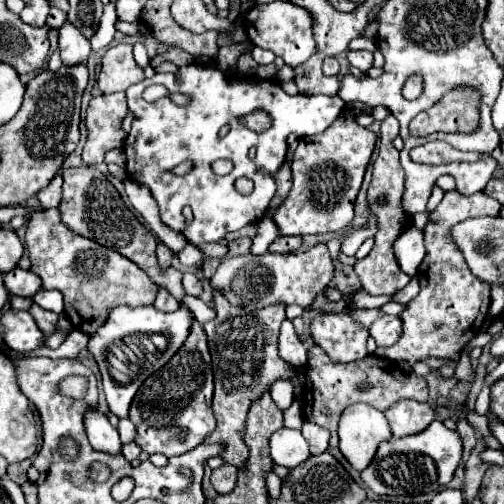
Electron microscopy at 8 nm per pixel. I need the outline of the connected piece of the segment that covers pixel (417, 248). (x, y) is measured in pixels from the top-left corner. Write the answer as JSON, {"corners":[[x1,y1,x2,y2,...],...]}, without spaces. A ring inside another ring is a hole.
{"corners":[[411,226,400,234,400,238,396,238,392,250,394,250,394,256,400,264,400,268,404,272,408,272,410,276,416,276,418,266,424,258,423,231]]}

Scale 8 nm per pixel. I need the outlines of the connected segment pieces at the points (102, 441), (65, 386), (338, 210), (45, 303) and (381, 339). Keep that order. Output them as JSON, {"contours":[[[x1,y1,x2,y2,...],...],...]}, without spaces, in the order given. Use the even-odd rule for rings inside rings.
{"contours":[[[90,410,86,414,86,434,90,440,90,446,98,452,106,452,106,454,120,454,122,452,122,442,118,436,118,430,108,422,108,418,98,412,98,410]],[[66,376,59,383,61,394,74,399,82,399,88,390,88,380,84,376]],[[344,110,336,122,320,136,306,136,294,150,292,162,292,190,284,204,274,210,274,220,280,234,306,236,322,232,338,232,354,218,354,200,360,190,366,166,370,162,376,136,356,124,356,114]],[[40,290,34,296,34,302,46,310,56,312,56,314,64,312,63,294,59,290]],[[380,316,370,328,370,336,376,340,376,346,392,346,400,334,402,322,398,316]]]}

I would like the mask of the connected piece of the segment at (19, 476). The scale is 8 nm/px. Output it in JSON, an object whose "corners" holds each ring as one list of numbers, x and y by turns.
{"corners":[[24,460,24,462,18,462,18,464,10,464,10,466,8,466,8,476,10,476,16,484,22,486,22,484,28,480,26,472,28,472,30,466,32,466,32,460]]}

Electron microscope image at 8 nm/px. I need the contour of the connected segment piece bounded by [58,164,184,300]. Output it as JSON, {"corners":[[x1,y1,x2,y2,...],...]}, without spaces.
{"corners":[[86,164,66,168,64,170,64,184,62,184,62,202,60,202,58,210,60,210,62,222,72,232,76,232,84,238,90,238,90,240,98,242,100,246,112,248,112,250,120,252,122,256,130,258,134,264,138,264,152,278,152,282,164,286,174,298,180,300,184,296,182,272,175,268,168,268,164,272,160,270,156,256,154,256,154,250,158,246,156,236,144,224,140,224,140,220,126,208,118,190,112,188,110,180,100,170,86,166]]}

